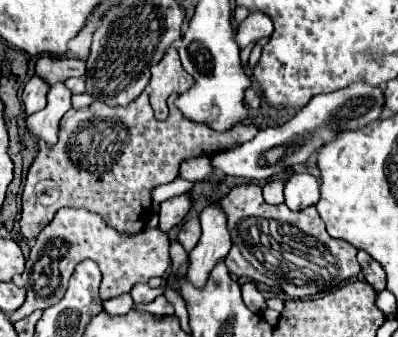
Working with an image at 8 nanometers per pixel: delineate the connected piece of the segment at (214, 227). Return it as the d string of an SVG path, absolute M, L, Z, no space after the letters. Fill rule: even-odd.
M214 204L204 208L200 214L200 222L202 222L202 236L196 248L190 252L186 270L186 280L196 288L206 286L214 266L218 264L218 260L226 258L230 250L230 234L222 210L218 210Z

